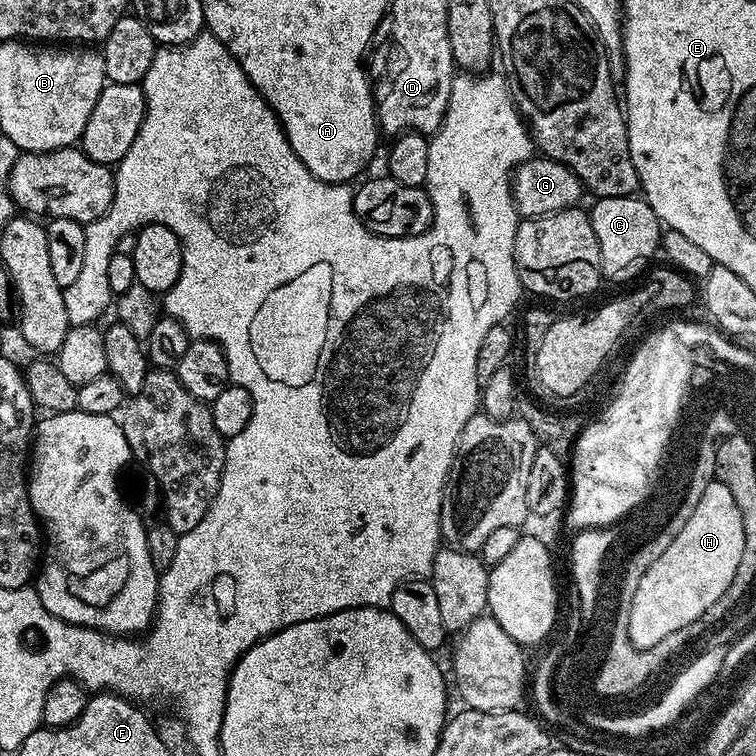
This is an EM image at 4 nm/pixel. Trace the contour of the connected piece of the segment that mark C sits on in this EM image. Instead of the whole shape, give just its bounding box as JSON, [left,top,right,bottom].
[590,196,662,281]

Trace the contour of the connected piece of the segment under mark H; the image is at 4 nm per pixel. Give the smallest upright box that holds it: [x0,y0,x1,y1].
[629,478,744,647]

